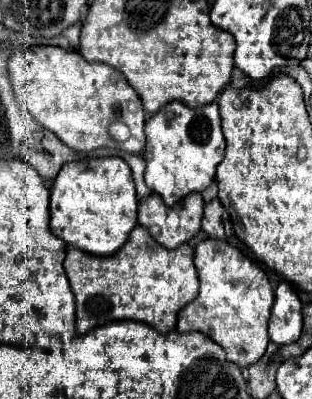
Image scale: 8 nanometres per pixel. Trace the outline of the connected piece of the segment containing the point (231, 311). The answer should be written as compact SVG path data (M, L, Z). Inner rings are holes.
M204 239L198 243L194 265L200 277L200 293L178 313L176 329L182 333L200 331L214 339L232 363L240 367L254 365L270 343L268 319L274 303L274 289L264 269L248 259L238 247L222 239Z

